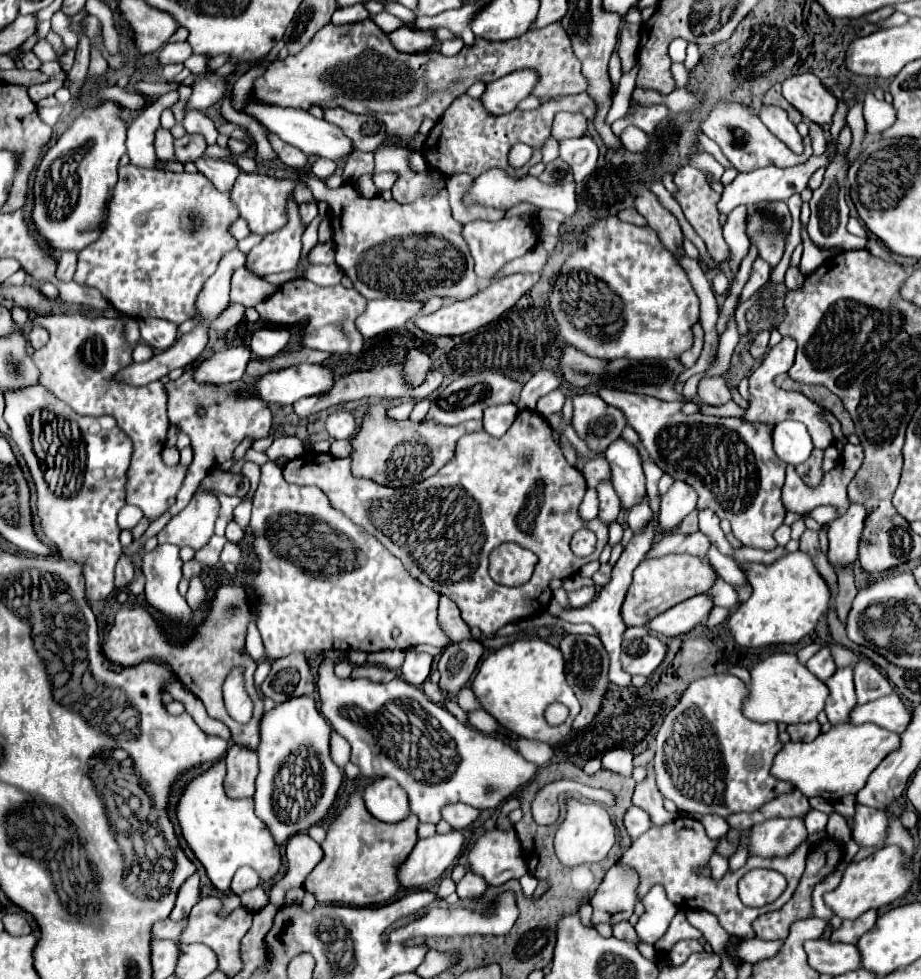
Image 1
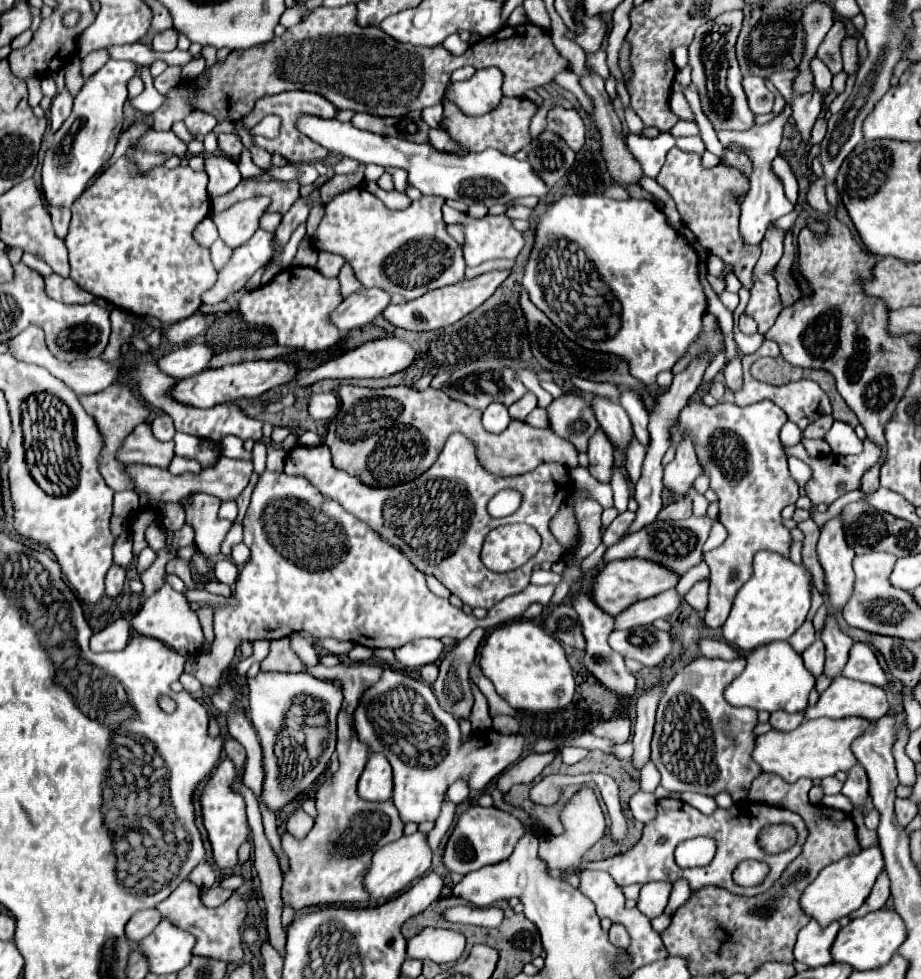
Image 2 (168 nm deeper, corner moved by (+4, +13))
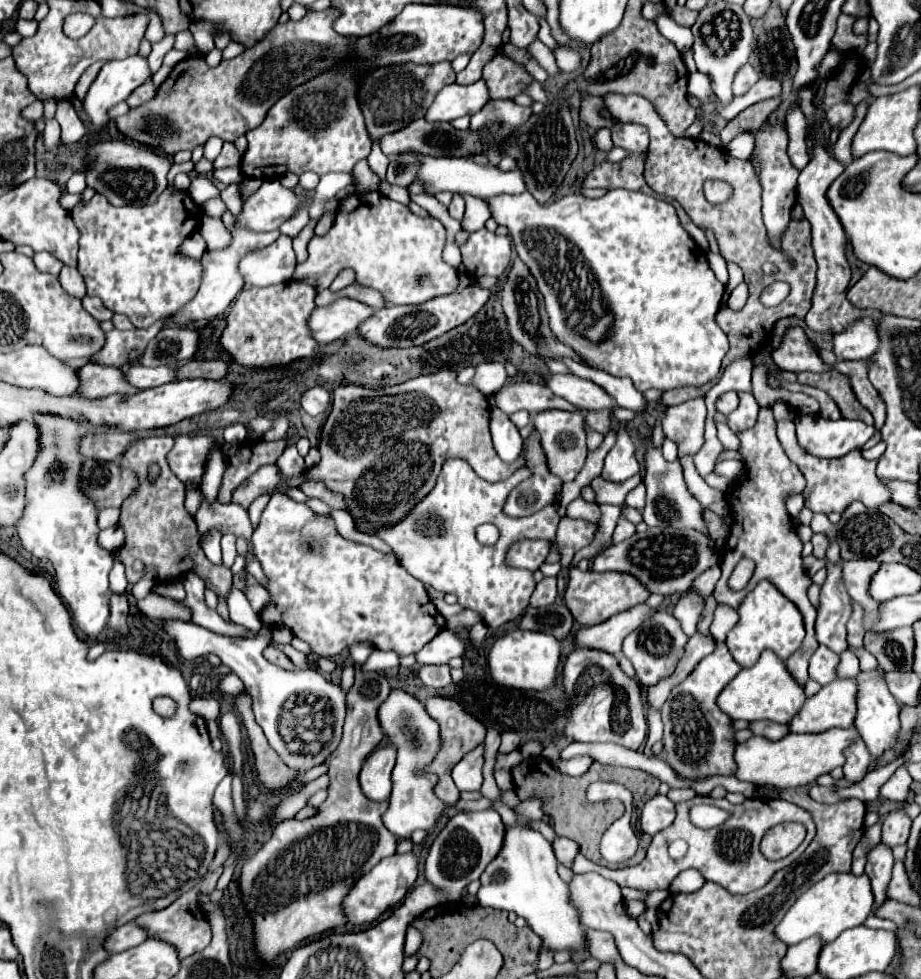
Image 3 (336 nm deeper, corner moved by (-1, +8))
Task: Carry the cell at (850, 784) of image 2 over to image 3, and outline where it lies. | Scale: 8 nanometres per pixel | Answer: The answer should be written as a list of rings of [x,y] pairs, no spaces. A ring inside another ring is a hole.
[[[862,739],[854,743],[854,747],[846,749],[846,763],[844,763],[844,779],[852,785],[860,783],[870,767],[870,753],[866,751],[866,745]]]

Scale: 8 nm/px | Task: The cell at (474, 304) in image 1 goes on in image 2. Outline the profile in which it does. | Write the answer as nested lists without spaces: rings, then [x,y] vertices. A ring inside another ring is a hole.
[[[487,272],[481,274],[473,280],[463,280],[457,282],[453,286],[445,286],[445,288],[437,288],[431,290],[429,294],[423,294],[421,298],[409,300],[409,302],[401,302],[401,304],[389,304],[381,316],[393,324],[395,328],[403,328],[403,330],[413,330],[413,332],[423,332],[423,330],[437,330],[443,326],[449,326],[457,320],[461,320],[463,316],[467,316],[471,310],[475,310],[477,306],[481,306],[495,290],[497,286],[509,276],[509,272]]]

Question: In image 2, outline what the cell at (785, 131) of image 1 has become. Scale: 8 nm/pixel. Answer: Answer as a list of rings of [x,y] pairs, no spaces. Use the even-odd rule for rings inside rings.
[[[743,76],[743,90],[747,94],[749,108],[755,114],[767,114],[773,106],[773,94],[767,90],[765,80],[759,76]]]

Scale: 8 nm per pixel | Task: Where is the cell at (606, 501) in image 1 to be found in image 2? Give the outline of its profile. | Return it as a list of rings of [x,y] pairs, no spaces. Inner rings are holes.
[[[597,430],[593,438],[589,440],[589,472],[599,480],[599,482],[609,482],[611,480],[611,466],[613,466],[613,446],[609,438],[605,438],[603,430]]]

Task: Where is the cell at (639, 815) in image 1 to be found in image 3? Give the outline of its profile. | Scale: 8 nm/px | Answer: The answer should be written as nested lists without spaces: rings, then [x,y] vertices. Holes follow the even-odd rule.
[[[654,795],[650,801],[644,803],[640,813],[642,831],[648,835],[656,835],[658,831],[666,829],[674,821],[674,803],[666,795]]]

